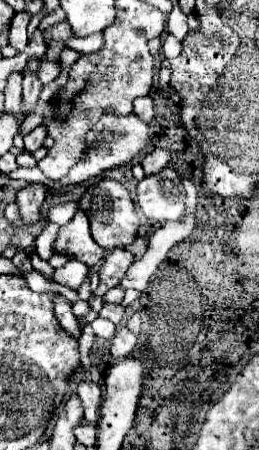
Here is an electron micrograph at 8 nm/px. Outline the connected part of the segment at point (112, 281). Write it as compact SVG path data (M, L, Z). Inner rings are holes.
M112 250L106 254L98 274L100 274L100 284L96 288L96 296L102 296L106 290L118 286L118 282L124 278L128 266L134 262L134 256L128 252L128 250Z

